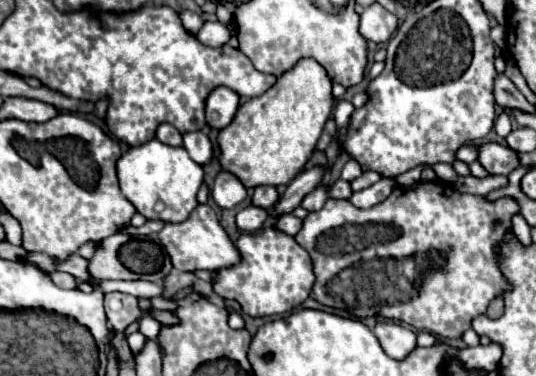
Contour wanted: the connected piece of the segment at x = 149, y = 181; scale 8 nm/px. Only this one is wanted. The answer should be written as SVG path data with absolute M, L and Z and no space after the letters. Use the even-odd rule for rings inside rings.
M156 137L146 141L144 145L132 147L116 163L120 189L124 197L142 213L146 219L162 219L180 223L186 221L192 209L198 205L196 193L202 185L204 171L198 163L194 163L184 147L164 145Z

